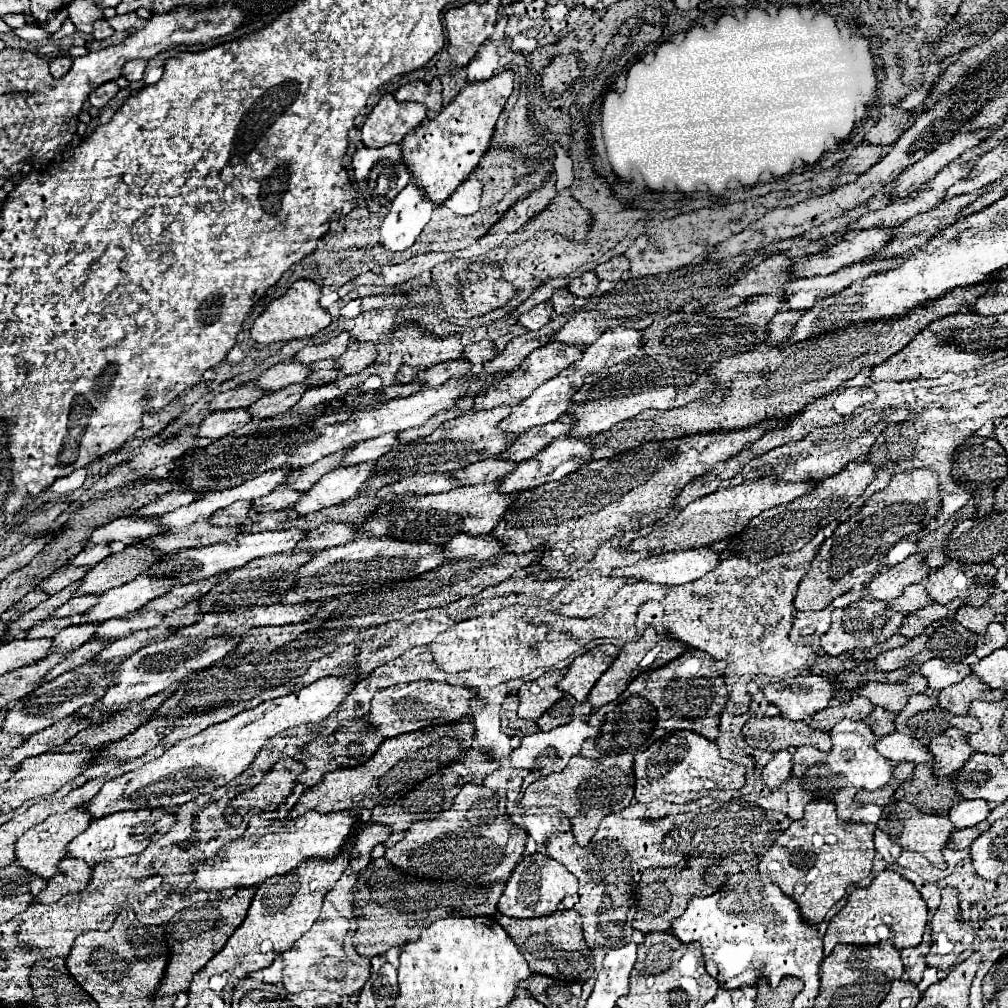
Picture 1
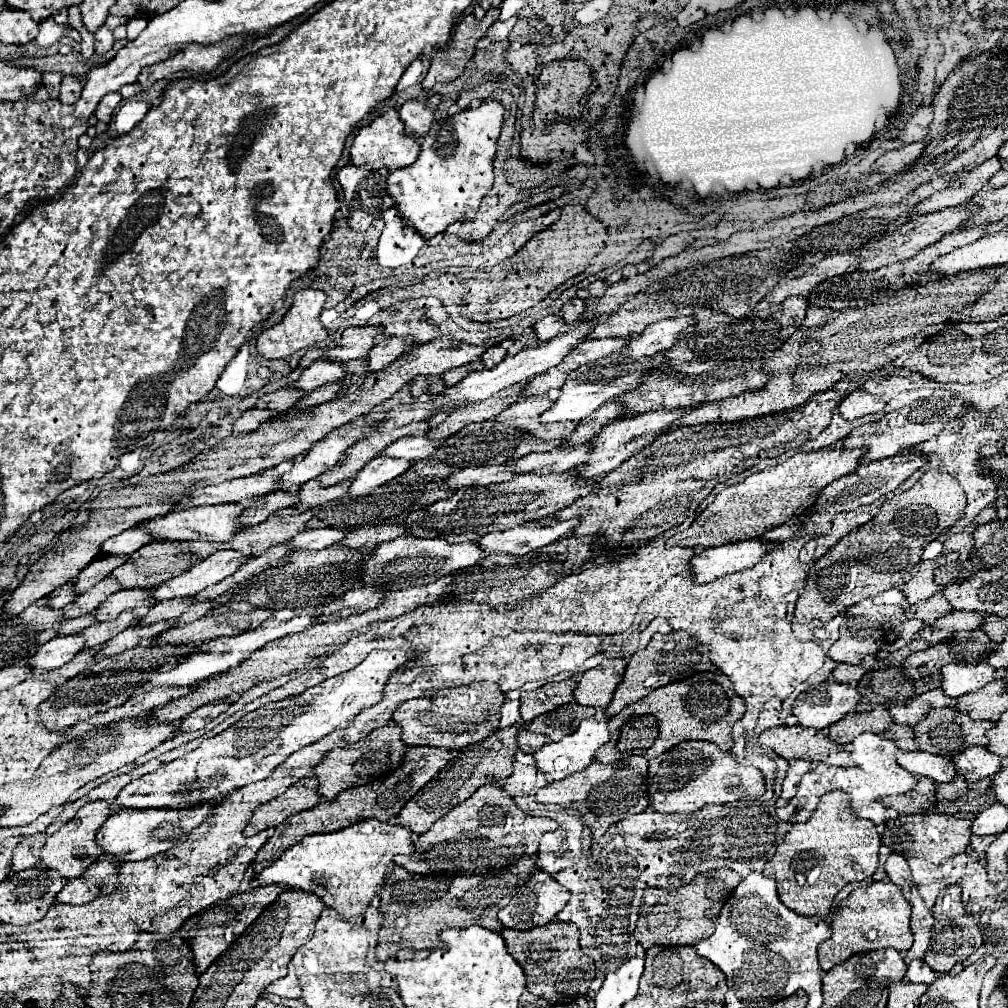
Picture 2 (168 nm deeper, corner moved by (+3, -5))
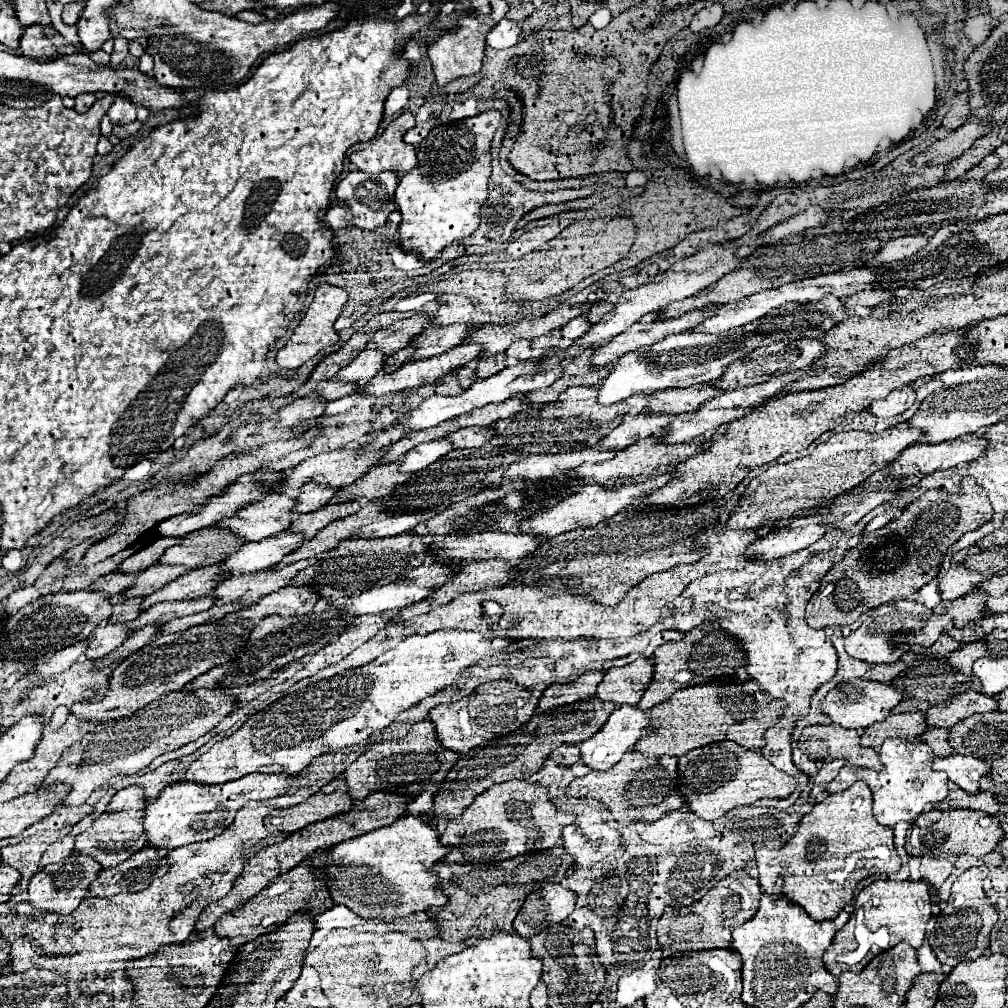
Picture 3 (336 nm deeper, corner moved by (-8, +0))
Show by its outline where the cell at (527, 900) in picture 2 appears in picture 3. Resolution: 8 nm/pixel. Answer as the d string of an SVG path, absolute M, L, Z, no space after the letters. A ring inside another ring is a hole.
M547 884L539 892L531 892L523 908L513 920L513 928L521 936L533 936L547 926L563 922L575 908L577 894L563 884Z

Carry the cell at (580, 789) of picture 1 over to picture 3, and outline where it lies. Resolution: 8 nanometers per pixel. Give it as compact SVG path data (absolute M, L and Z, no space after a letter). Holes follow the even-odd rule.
M627 752L615 768L605 772L591 770L583 778L575 778L567 786L567 796L571 798L595 798L605 804L605 808L613 814L615 822L655 822L663 814L679 810L685 806L685 800L673 788L673 780L677 776L677 758L675 756L657 756L649 758L637 752Z

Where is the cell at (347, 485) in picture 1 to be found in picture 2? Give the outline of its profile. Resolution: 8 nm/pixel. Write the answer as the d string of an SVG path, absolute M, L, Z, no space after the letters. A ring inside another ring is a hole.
M376 457L370 461L352 481L348 493L350 495L366 495L372 489L392 481L394 477L402 475L406 469L410 469L412 463L404 459L394 459L394 457Z

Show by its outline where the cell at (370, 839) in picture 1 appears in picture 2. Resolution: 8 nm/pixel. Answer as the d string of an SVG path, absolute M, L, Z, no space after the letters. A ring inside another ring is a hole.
M364 819L336 833L308 835L284 851L278 861L274 861L256 877L256 881L260 885L286 883L296 889L310 891L320 897L326 907L336 909L338 915L358 917L366 913L374 899L380 897L380 889L394 865L394 855L414 853L412 835L414 833L398 825L398 821L382 823L376 819Z

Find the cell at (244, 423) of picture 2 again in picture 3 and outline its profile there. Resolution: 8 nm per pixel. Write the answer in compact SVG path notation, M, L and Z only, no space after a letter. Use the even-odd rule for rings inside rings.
M305 396L305 398L295 398L291 404L279 408L277 412L277 424L281 426L297 426L299 422L319 418L325 410L325 402L315 396Z

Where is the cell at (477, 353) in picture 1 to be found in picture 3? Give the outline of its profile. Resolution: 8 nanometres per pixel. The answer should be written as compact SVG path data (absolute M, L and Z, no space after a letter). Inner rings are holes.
M517 340L513 342L507 350L505 350L507 358L515 358L515 360L529 360L531 358L531 344L529 340Z

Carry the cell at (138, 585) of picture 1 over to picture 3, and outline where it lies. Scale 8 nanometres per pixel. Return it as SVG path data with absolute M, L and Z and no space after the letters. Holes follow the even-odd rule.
M291 532L263 538L259 542L245 542L241 550L237 550L235 554L231 554L227 560L221 562L221 572L229 572L231 576L261 572L263 568L277 564L285 554L299 548L301 542L303 536Z

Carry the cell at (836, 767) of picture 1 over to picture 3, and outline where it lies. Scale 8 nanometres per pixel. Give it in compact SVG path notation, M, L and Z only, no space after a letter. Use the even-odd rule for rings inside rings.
M887 738L877 752L883 752L883 770L875 772L869 768L859 766L843 766L835 780L827 784L827 794L835 794L839 790L845 790L855 780L867 782L867 786L873 792L873 814L879 820L879 824L895 826L897 822L913 822L921 812L927 812L933 808L933 802L939 802L947 796L949 780L943 776L943 772L935 772L931 768L931 760L935 758L931 748L925 742L909 742L903 738Z

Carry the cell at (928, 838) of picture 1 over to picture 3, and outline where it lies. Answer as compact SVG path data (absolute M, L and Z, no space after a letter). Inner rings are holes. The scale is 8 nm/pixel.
M945 810L945 812L923 812L915 818L907 830L905 850L911 856L937 856L949 858L959 854L985 856L1003 838L1003 830L995 828L995 816L971 812L971 810Z

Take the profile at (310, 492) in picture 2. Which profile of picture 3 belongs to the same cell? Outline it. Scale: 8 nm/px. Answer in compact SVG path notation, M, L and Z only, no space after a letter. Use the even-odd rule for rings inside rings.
M377 466L377 468L371 468L371 470L373 470L373 474L367 472L365 476L355 480L353 484L337 488L331 502L387 498L387 492L391 492L395 484L403 484L403 482L409 480L409 474L397 472L397 466Z

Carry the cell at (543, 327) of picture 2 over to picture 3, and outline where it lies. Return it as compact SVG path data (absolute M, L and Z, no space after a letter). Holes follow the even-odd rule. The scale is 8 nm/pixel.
M577 316L577 318L573 318L571 322L567 322L567 324L561 328L561 334L563 334L563 338L567 338L567 340L575 340L575 338L583 336L583 332L587 332L589 326L591 326L589 320L585 320L583 316Z

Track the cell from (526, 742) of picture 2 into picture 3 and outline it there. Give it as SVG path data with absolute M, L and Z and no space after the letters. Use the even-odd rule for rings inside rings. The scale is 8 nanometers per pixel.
M561 744L549 754L547 760L555 762L555 764L561 764L561 766L571 766L571 764L579 762L579 750L571 744Z

